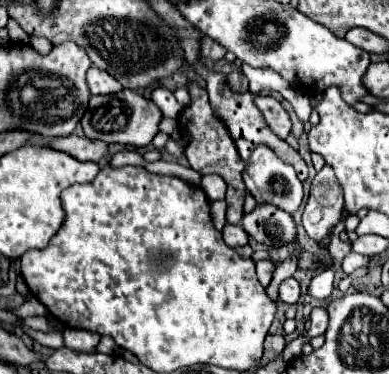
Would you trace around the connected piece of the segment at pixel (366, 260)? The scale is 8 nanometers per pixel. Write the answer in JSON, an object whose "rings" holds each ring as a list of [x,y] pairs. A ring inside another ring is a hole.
{"rings":[[[349,253],[342,261],[342,269],[346,274],[351,274],[359,267],[369,265],[371,258],[359,253]]]}

